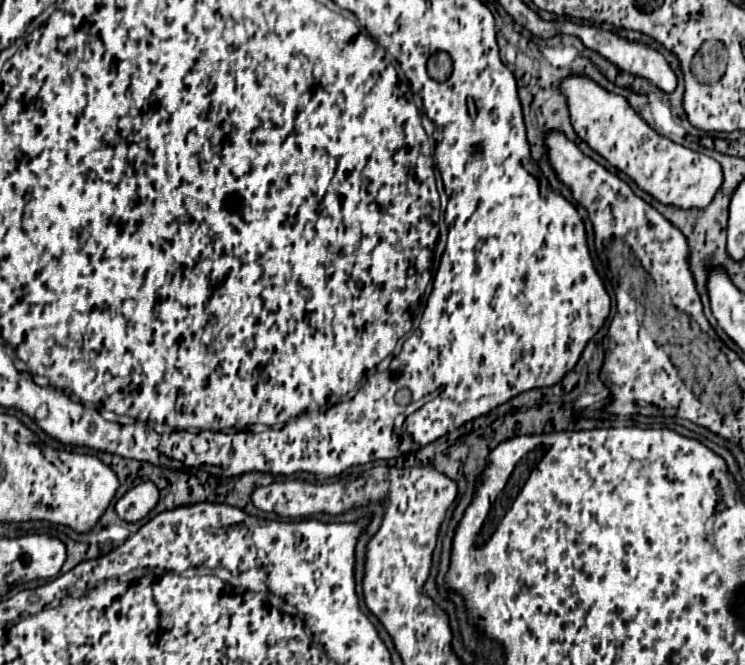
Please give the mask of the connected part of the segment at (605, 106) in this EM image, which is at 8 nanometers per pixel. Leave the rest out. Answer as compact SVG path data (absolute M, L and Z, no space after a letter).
M570 76L562 82L562 90L568 98L570 118L576 134L608 164L630 176L640 190L650 194L660 204L688 208L706 208L724 176L716 160L706 154L692 152L672 140L656 134L626 102L626 98L606 92L596 82L584 76Z

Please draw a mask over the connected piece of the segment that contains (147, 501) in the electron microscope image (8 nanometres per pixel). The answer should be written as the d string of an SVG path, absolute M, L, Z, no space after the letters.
M144 482L128 490L118 502L116 512L126 522L142 520L158 504L158 488L152 482Z

